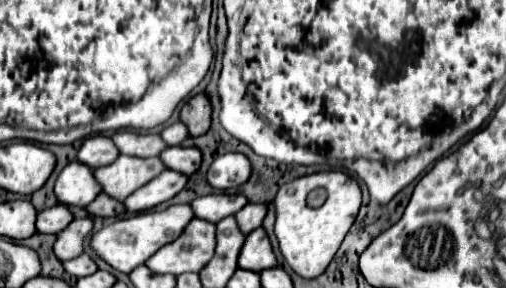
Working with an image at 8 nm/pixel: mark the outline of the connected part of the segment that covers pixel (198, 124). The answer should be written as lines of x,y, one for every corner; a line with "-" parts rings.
197,94
181,108
181,122
187,126
189,136
201,136
211,124
211,104
205,94

